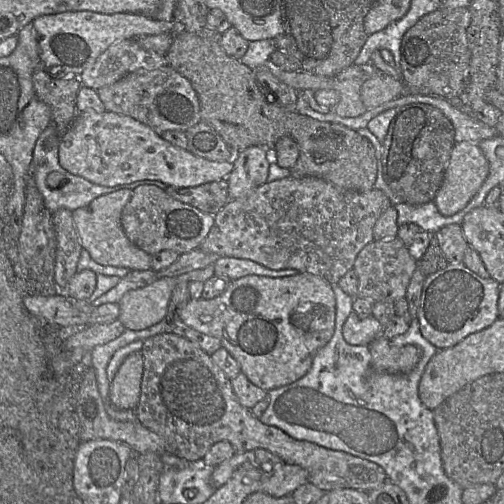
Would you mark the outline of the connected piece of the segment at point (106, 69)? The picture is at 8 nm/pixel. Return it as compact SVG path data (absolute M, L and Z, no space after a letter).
M124 39L110 45L78 78L85 87L98 90L138 69L167 66L166 54L144 49L137 39Z

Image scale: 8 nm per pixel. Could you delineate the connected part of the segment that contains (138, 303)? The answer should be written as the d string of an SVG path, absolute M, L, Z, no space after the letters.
M214 264L203 269L191 271L179 276L157 279L147 286L126 292L119 301L119 317L125 329L144 330L166 319L168 306L175 286L179 282L201 281L205 282L215 275Z

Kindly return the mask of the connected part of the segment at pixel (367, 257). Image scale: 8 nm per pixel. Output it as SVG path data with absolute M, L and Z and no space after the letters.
M399 238L373 240L358 253L352 268L358 278L356 297L368 299L373 303L396 302L405 298L411 277L417 267L418 262L411 256L408 247Z

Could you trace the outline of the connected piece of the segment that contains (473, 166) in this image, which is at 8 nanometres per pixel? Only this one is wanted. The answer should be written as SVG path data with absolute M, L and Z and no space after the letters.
M456 143L434 202L443 216L463 210L489 174L489 163L479 145Z

